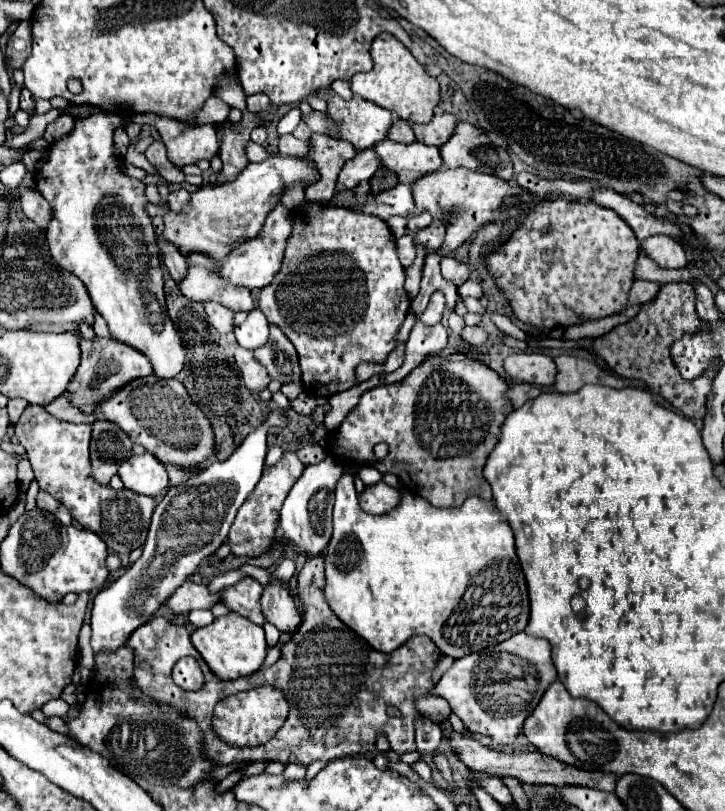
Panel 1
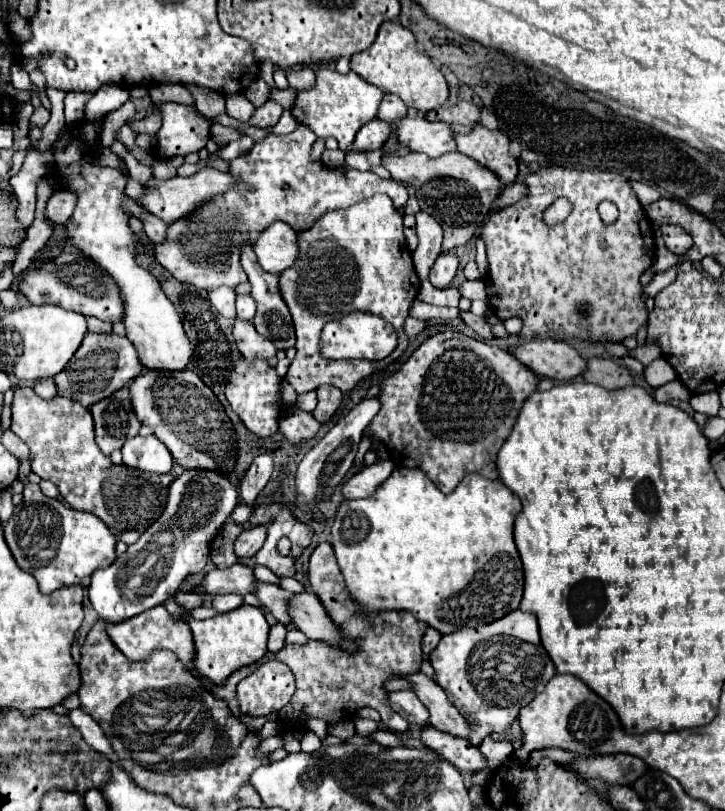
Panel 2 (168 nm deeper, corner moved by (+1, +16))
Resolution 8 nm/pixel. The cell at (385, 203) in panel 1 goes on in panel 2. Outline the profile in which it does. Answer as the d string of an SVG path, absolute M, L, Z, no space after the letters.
M298 124L298 128L284 136L268 136L262 142L254 144L254 148L236 160L228 164L228 170L234 176L240 176L240 184L236 188L230 188L224 192L224 196L216 196L212 204L204 204L204 208L196 208L192 216L184 216L184 220L178 220L176 224L168 226L168 240L164 244L154 246L154 258L180 282L192 284L196 288L212 290L218 286L230 286L236 288L238 284L246 282L246 272L240 266L240 244L248 240L248 244L256 244L256 236L276 220L286 220L294 230L302 232L308 230L318 216L324 216L324 212L348 208L368 196L374 196L378 192L388 194L396 208L402 208L408 200L406 188L398 184L396 180L382 180L374 172L360 172L352 168L324 168L322 160L312 160L310 150L316 142L316 134L304 126Z

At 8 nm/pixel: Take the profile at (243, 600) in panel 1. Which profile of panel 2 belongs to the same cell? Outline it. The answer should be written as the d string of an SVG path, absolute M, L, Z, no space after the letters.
M258 582L258 588L254 594L264 604L264 608L270 610L278 618L278 622L282 622L284 626L292 624L292 616L288 616L288 600L292 600L292 596L294 596L292 592L280 588L280 586L274 586L274 584Z

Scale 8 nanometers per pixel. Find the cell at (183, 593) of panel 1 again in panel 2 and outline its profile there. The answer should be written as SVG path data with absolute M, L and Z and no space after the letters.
M234 564L226 570L214 568L206 574L204 592L216 596L216 594L250 594L252 588L256 588L256 576L254 570L244 564Z

